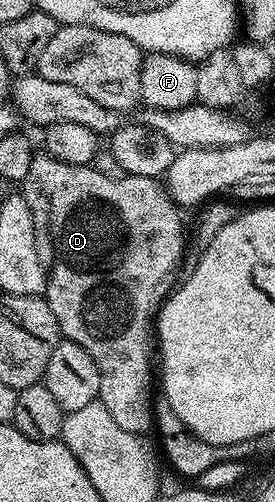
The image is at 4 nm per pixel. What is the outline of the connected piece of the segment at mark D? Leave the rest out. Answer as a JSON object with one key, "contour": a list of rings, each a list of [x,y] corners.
{"contour":[[[45,151],[36,152],[33,163],[29,163],[29,175],[25,175],[25,179],[21,183],[21,192],[25,203],[29,203],[29,211],[33,211],[33,223],[36,230],[47,232],[47,241],[45,237],[45,245],[51,248],[51,261],[49,257],[49,268],[47,269],[47,291],[46,299],[49,303],[49,311],[53,311],[53,315],[57,319],[59,324],[60,334],[66,340],[77,343],[77,347],[85,347],[85,352],[89,355],[89,359],[93,359],[93,363],[97,363],[97,371],[101,375],[101,383],[99,384],[98,400],[102,401],[103,406],[109,411],[109,415],[113,415],[113,419],[121,427],[125,427],[125,431],[130,433],[138,433],[140,435],[147,435],[147,432],[152,432],[153,429],[153,396],[151,397],[151,349],[153,353],[153,326],[157,321],[157,314],[164,301],[167,300],[169,294],[172,292],[173,284],[171,280],[174,279],[175,273],[177,277],[177,270],[180,268],[183,259],[183,250],[185,248],[185,229],[183,233],[183,217],[181,214],[180,206],[176,205],[170,193],[167,191],[166,184],[162,180],[153,177],[132,177],[130,175],[123,176],[121,178],[110,178],[107,175],[103,175],[101,171],[95,169],[91,165],[70,165],[69,163],[61,163],[61,159],[51,157]]]}

